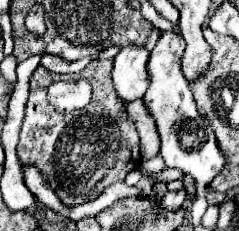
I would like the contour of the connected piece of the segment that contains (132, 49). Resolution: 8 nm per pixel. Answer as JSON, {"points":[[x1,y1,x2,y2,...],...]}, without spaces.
{"points":[[126,46,114,58,114,90,124,102,138,100,146,94,150,84,148,58,150,52,144,46]]}

